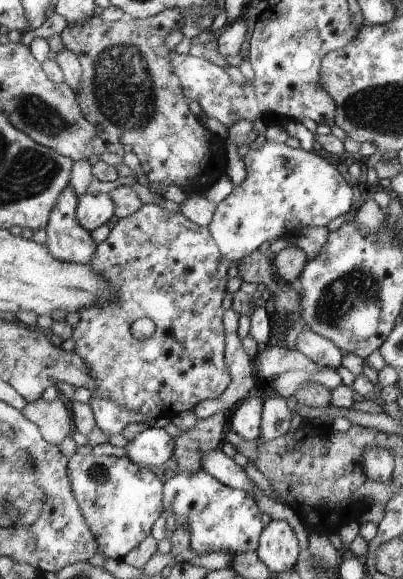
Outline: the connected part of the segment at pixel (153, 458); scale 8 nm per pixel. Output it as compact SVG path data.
M146 428L132 441L128 441L126 457L140 466L161 467L173 455L174 438L165 429Z

